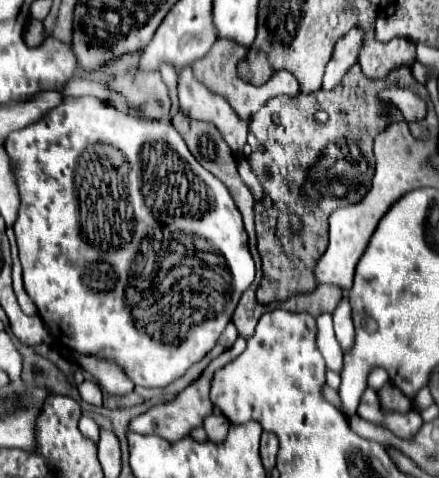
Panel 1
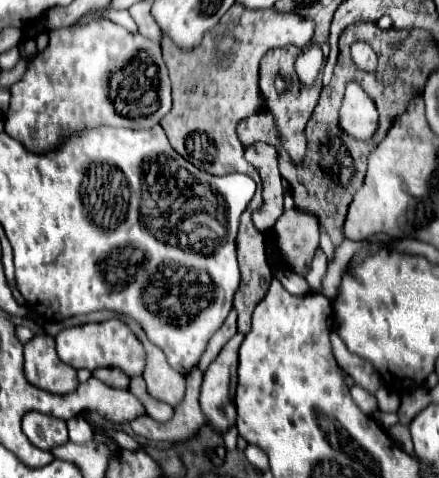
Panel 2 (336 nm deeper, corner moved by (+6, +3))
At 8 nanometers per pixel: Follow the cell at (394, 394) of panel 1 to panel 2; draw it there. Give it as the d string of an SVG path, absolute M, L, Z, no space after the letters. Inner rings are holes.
M381 387L375 393L375 397L377 397L377 403L379 403L379 411L383 411L383 413L395 413L399 409L399 395L389 391L387 387Z

